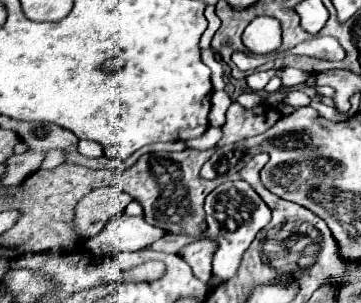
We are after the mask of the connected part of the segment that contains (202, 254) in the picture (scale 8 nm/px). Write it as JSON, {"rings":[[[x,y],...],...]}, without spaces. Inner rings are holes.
{"rings":[[[201,239],[183,247],[179,255],[191,267],[195,277],[207,283],[212,275],[213,253],[216,250],[217,243],[209,239]]]}

